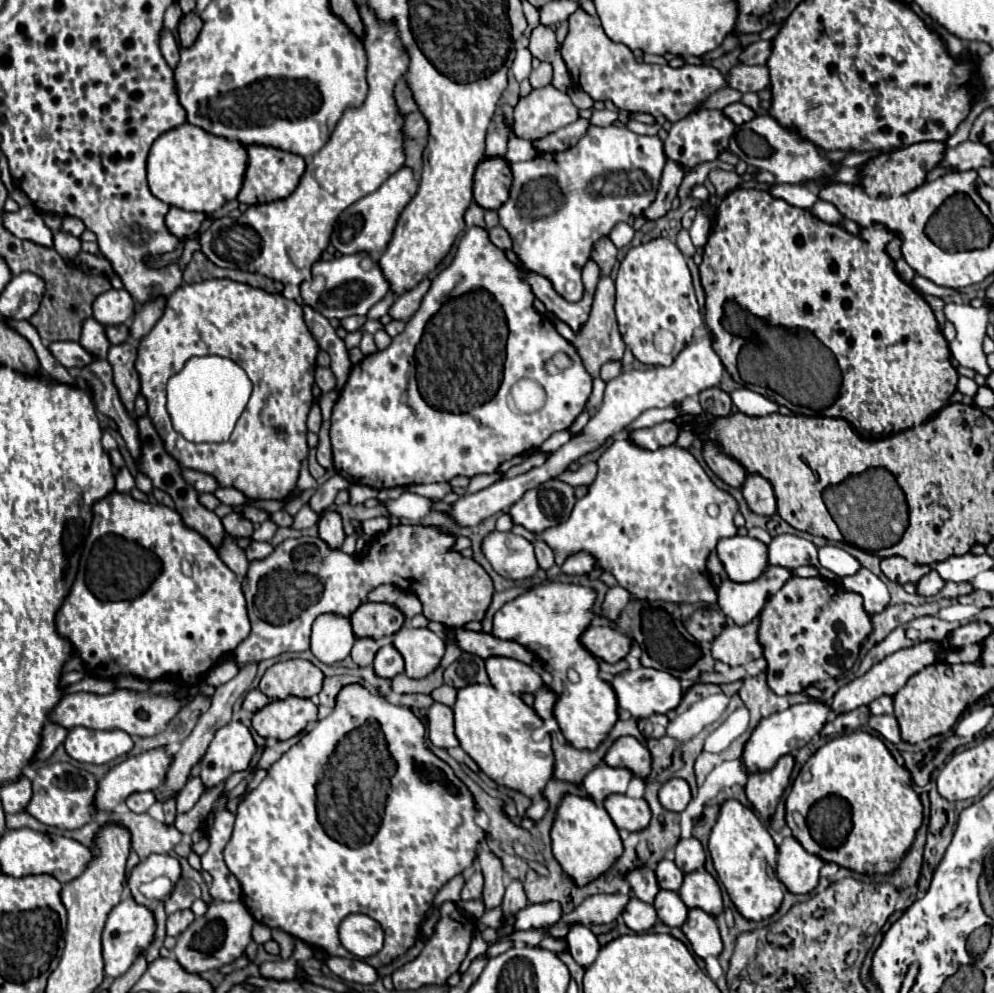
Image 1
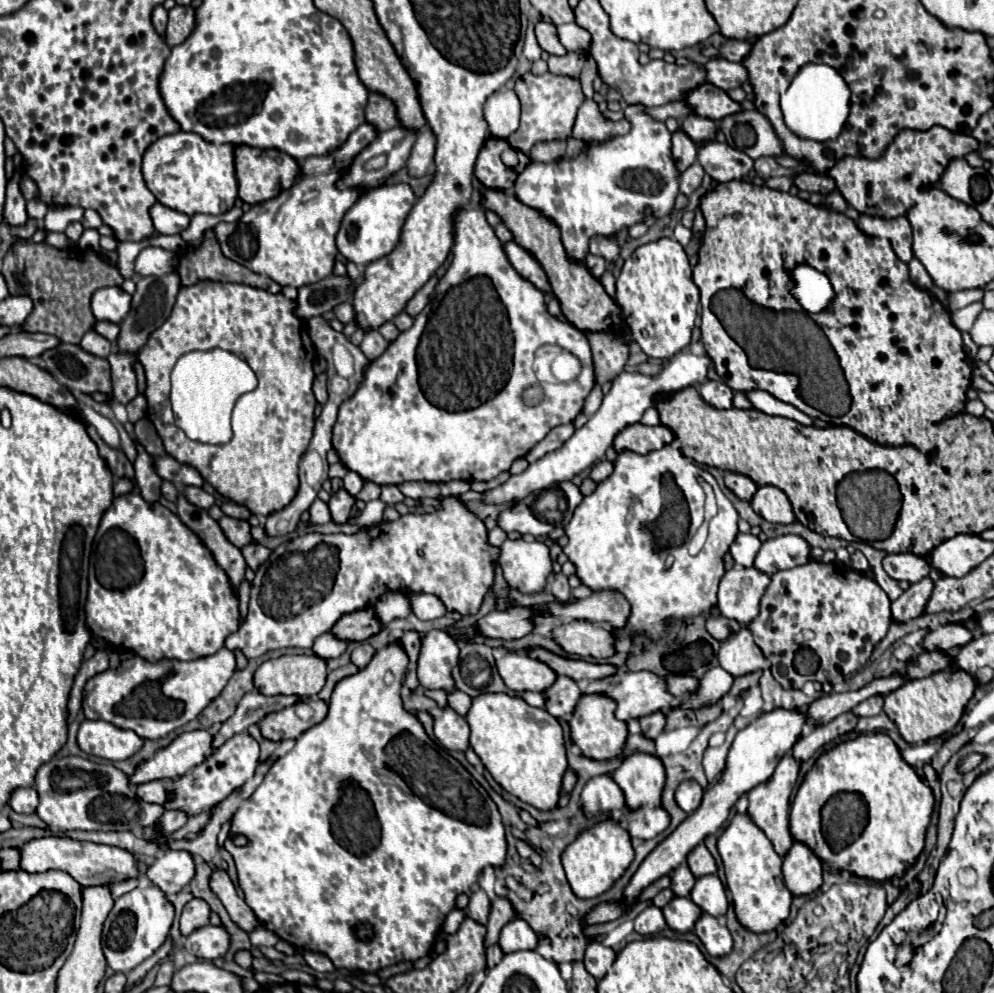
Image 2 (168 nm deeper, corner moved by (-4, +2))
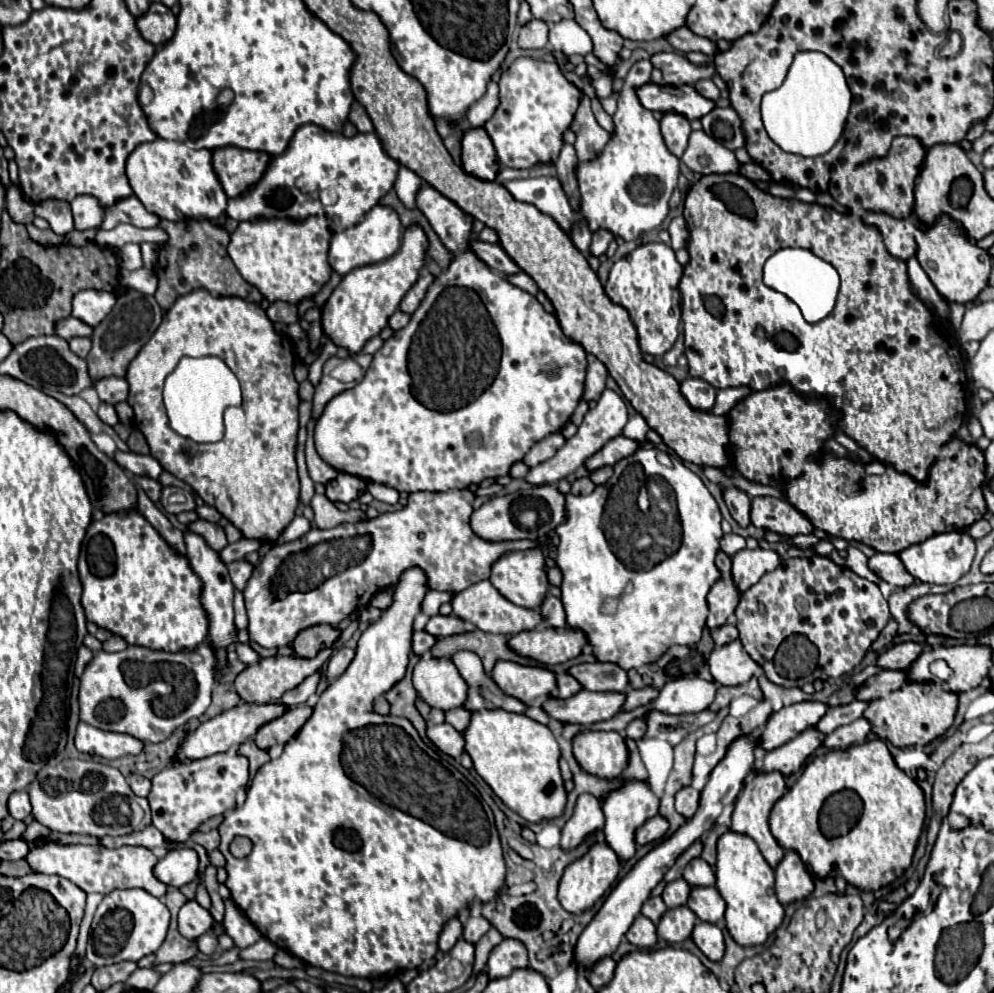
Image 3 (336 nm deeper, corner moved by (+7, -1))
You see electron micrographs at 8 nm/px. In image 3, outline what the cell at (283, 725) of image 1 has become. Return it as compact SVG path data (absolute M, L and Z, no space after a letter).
M291 707L285 711L283 717L273 719L271 723L263 725L257 735L255 743L259 749L269 749L273 745L285 745L291 737L299 733L299 729L305 725L305 721L311 717L313 709L311 707Z

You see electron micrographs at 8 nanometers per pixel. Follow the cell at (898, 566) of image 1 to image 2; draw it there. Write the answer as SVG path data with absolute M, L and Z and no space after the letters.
M886 554L884 558L884 570L894 580L906 580L906 582L918 582L930 574L930 564L926 558L920 558L916 554Z

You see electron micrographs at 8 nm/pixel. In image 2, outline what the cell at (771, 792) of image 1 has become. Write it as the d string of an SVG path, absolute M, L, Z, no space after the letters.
M786 754L774 774L770 776L770 780L766 784L758 784L754 786L750 792L748 792L748 816L754 820L754 824L768 836L768 840L772 842L774 850L784 856L790 846L792 846L792 836L790 836L790 828L788 828L788 812L790 812L790 794L792 794L792 788L796 784L796 778L798 778L798 762L794 760L792 754Z

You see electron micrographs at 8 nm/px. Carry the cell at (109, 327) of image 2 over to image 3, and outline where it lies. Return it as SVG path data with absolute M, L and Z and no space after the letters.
M67 317L67 319L61 319L61 323L57 323L57 335L63 337L63 339L73 339L73 337L89 337L91 335L91 327L81 323L79 319L75 317Z

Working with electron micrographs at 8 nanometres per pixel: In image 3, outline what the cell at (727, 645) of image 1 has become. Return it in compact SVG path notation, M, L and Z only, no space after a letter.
M737 639L729 645L713 649L709 657L709 671L717 683L735 687L747 683L759 671L759 665L749 657Z

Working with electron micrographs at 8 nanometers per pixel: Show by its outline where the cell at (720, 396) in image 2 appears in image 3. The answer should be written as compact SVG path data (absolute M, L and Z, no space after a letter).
M685 379L681 383L681 395L693 409L699 411L709 411L715 403L715 389L703 379Z

